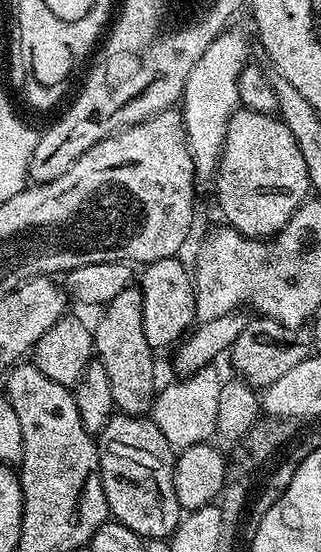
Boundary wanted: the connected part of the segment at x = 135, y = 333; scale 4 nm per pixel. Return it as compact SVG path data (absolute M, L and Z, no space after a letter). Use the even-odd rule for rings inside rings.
M139 286L122 289L114 301L105 303L101 317L94 323L94 355L106 369L110 379L110 393L116 402L115 410L125 415L147 416L156 399L156 359L154 348L142 333L142 293Z

